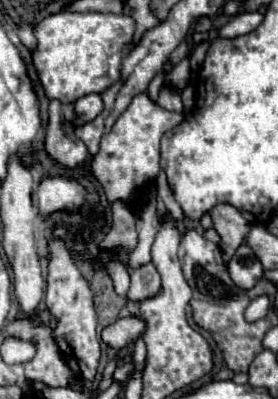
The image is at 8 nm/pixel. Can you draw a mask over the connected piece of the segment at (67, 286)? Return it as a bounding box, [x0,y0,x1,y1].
[45,229,101,381]

